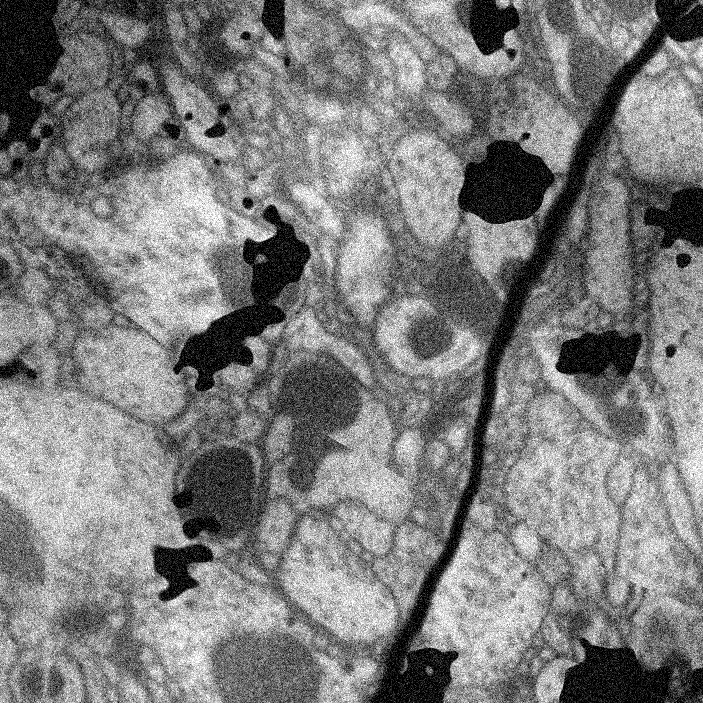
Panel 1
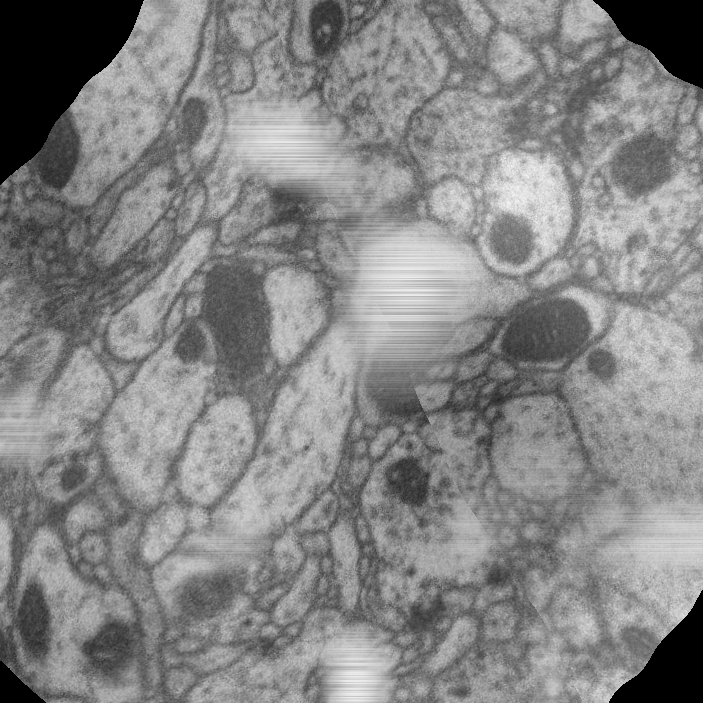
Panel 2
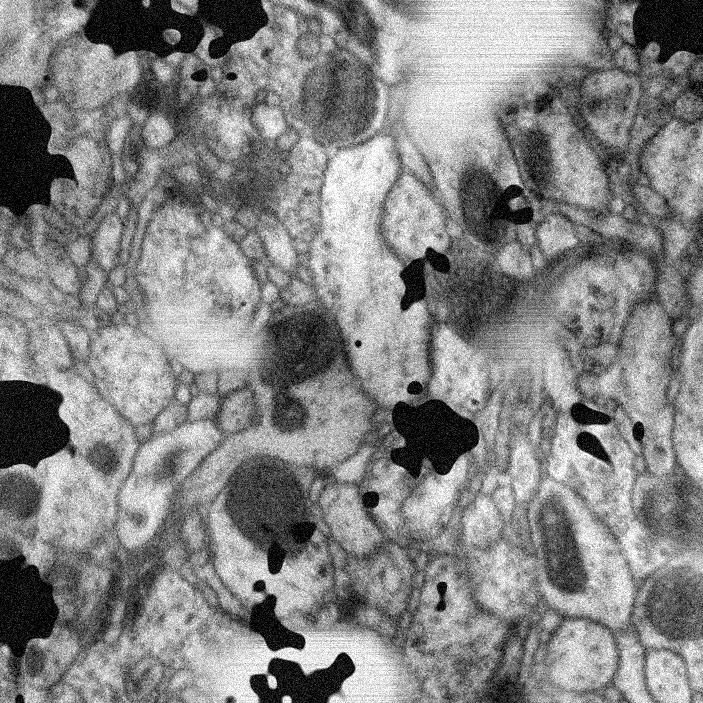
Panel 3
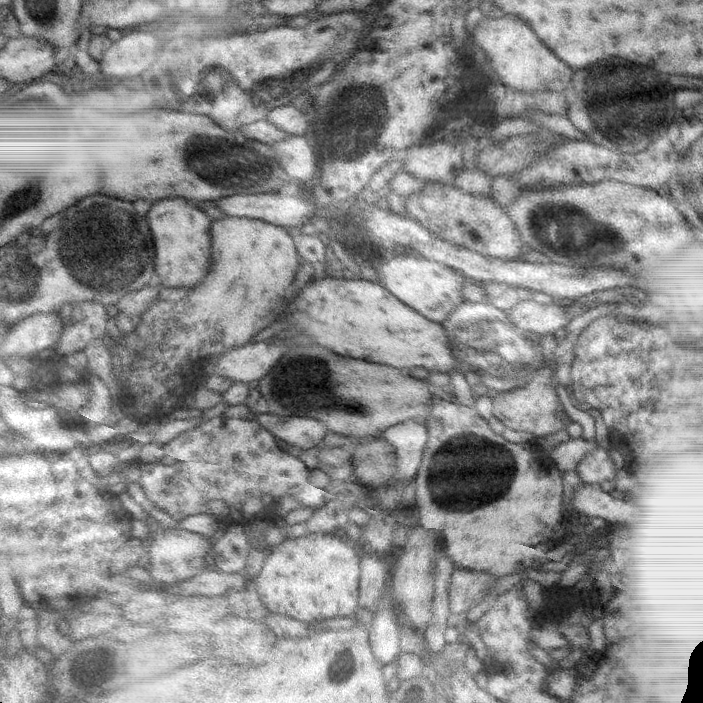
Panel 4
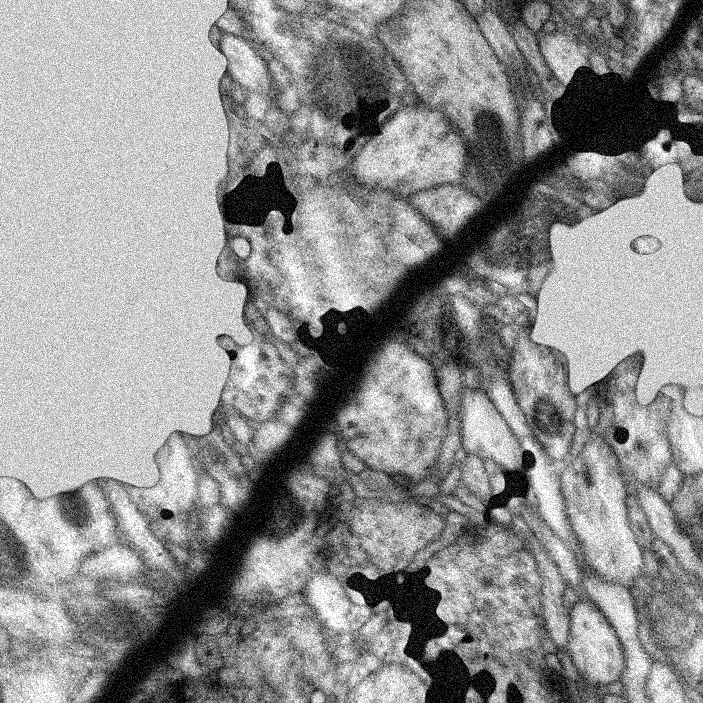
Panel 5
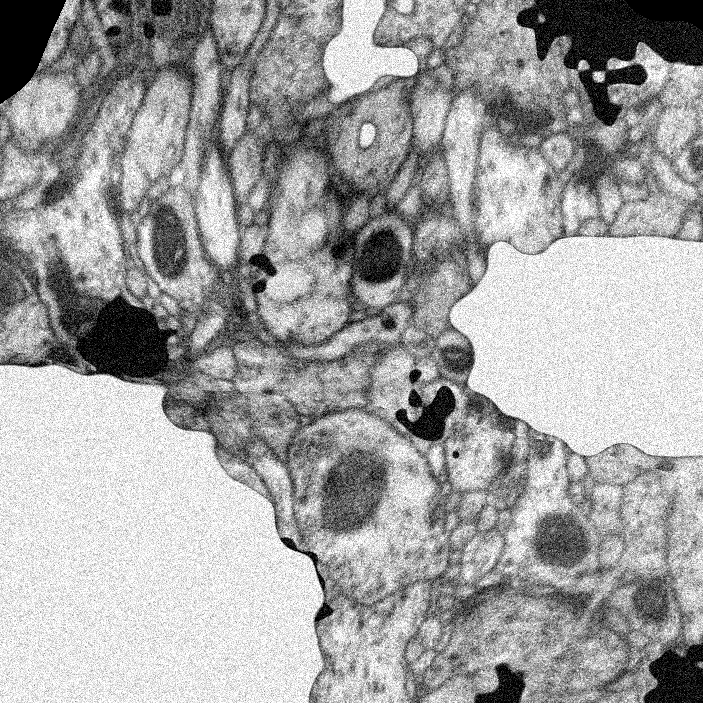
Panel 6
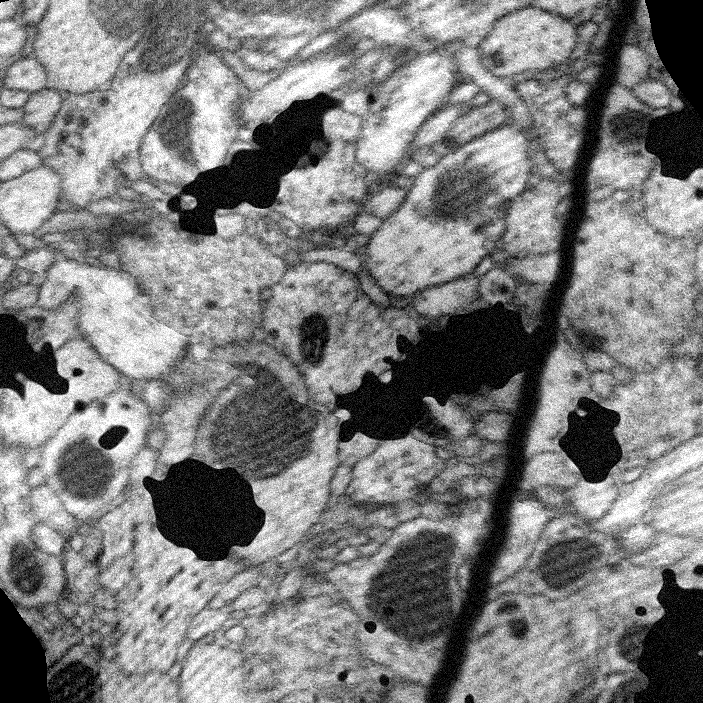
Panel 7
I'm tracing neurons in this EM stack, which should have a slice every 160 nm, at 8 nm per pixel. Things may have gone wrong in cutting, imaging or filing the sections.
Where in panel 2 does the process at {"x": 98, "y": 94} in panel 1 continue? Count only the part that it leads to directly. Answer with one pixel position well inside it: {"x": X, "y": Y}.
{"x": 446, "y": 649}

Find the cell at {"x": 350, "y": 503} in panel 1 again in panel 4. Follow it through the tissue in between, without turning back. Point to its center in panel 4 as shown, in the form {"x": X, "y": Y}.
{"x": 537, "y": 408}

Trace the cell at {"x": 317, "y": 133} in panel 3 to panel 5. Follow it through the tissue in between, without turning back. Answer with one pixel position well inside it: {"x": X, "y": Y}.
{"x": 345, "y": 73}

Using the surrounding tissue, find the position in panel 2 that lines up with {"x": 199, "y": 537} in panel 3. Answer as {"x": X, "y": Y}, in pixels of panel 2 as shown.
{"x": 575, "y": 264}

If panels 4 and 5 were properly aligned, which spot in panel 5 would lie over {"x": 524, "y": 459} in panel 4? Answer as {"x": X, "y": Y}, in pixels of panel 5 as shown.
{"x": 320, "y": 544}

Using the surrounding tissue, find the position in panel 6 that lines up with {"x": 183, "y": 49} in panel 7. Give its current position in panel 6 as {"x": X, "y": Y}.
{"x": 22, "y": 229}

